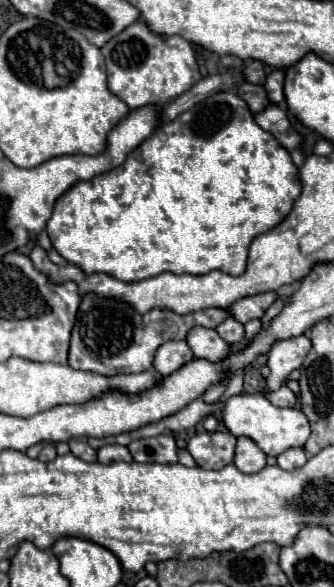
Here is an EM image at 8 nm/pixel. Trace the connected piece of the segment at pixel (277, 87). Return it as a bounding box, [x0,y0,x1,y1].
[265,69,285,103]

